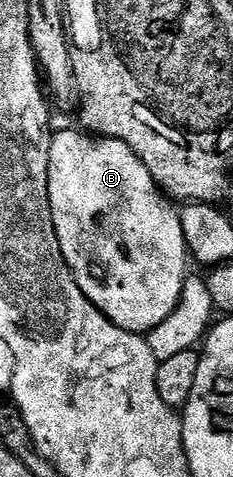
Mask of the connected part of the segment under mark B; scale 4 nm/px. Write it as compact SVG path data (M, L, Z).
M62 131L59 135L57 132L50 140L48 193L64 261L74 270L84 297L96 309L103 311L120 329L149 333L176 309L182 286L186 284L188 252L179 208L163 194L152 173L148 173L128 145L118 139L91 137L78 131Z

